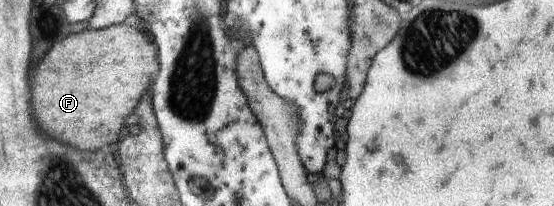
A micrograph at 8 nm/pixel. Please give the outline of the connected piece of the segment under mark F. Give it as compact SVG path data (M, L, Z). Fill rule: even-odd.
M131 22L101 30L88 28L64 39L62 43L56 43L40 63L32 81L32 109L38 119L38 125L52 137L78 145L77 148L82 150L110 149L110 146L120 139L120 131L126 123L126 117L135 113L143 97L150 93L155 77L161 72L158 54L155 41Z

